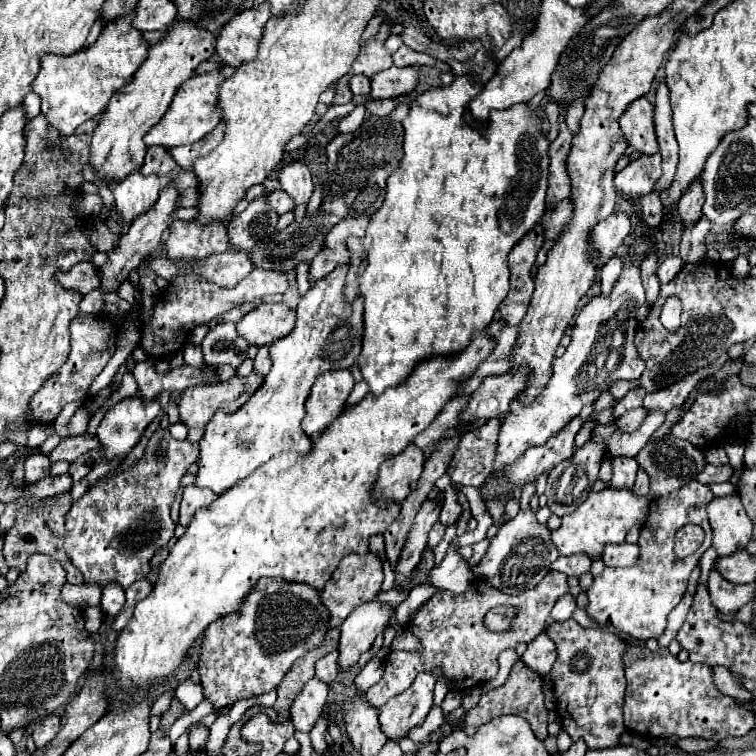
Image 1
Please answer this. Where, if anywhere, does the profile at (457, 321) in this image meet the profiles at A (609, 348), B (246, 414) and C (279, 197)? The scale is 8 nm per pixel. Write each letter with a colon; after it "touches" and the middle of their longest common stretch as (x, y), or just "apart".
A: apart
B: touches (361, 307)
C: apart

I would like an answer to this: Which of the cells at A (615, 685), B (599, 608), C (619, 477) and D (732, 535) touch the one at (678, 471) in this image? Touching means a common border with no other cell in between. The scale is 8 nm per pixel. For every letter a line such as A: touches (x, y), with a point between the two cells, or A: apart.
A: apart
B: touches (674, 490)
C: touches (637, 462)
D: apart

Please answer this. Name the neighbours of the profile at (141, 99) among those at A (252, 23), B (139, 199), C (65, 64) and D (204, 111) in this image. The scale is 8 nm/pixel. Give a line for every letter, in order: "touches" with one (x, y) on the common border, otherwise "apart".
A: touches (215, 43)
B: touches (124, 179)
C: touches (129, 82)
D: touches (166, 110)

